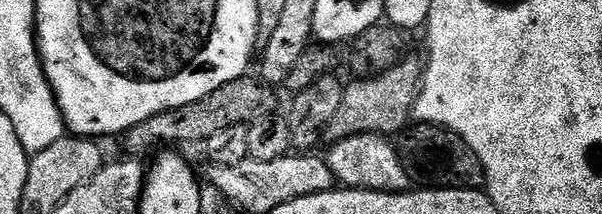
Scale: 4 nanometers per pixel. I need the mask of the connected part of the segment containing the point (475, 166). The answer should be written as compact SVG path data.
M418 123L413 127L404 133L405 141L399 144L401 161L410 177L417 179L418 176L422 185L434 188L484 189L483 162L479 162L479 154L475 154L475 150L471 150L471 146L463 142L463 138L459 138L448 128L438 128L436 124Z

